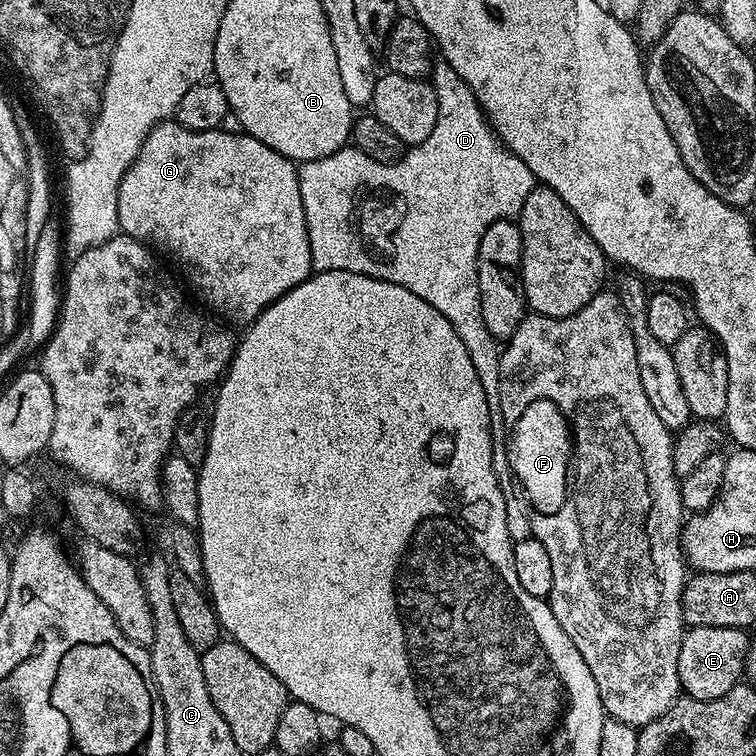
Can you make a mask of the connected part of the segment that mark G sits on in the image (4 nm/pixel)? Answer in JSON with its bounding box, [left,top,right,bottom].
[118,118,314,325]

